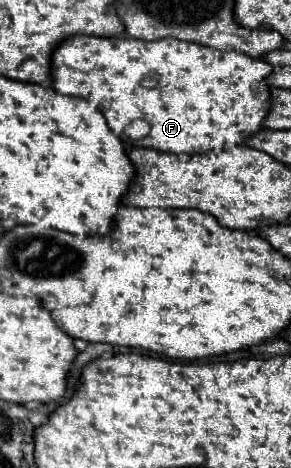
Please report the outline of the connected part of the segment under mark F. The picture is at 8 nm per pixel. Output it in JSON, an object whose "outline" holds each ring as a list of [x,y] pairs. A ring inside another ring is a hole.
{"outline":[[[78,34],[78,36],[72,36],[72,38],[66,38],[60,46],[56,46],[56,50],[52,52],[52,82],[50,86],[58,92],[58,94],[68,94],[68,96],[78,96],[78,98],[84,98],[86,102],[90,102],[92,106],[100,108],[106,116],[106,122],[110,126],[112,132],[116,132],[120,138],[124,136],[122,134],[122,128],[126,124],[130,124],[132,120],[136,118],[142,118],[150,124],[150,134],[142,140],[130,140],[128,144],[132,146],[142,146],[142,148],[154,148],[154,150],[162,150],[162,152],[172,152],[172,154],[202,154],[206,150],[212,150],[212,148],[224,148],[224,146],[238,146],[238,144],[244,144],[248,136],[252,136],[254,132],[258,132],[262,128],[262,122],[270,110],[270,96],[268,96],[268,86],[266,86],[266,76],[272,72],[272,66],[268,66],[264,60],[260,58],[250,58],[246,54],[240,54],[240,52],[232,52],[232,50],[216,50],[216,48],[206,48],[202,44],[192,44],[192,42],[182,42],[182,40],[176,40],[176,38],[164,38],[164,40],[134,40],[134,38],[124,38],[124,36],[116,36],[116,38],[98,38],[98,36],[84,36],[84,34]]]}

